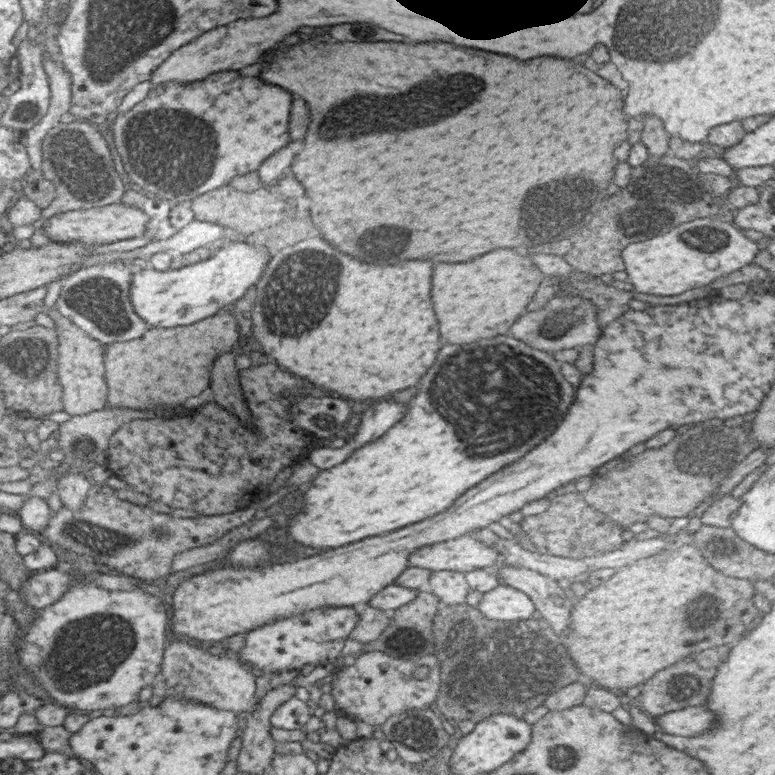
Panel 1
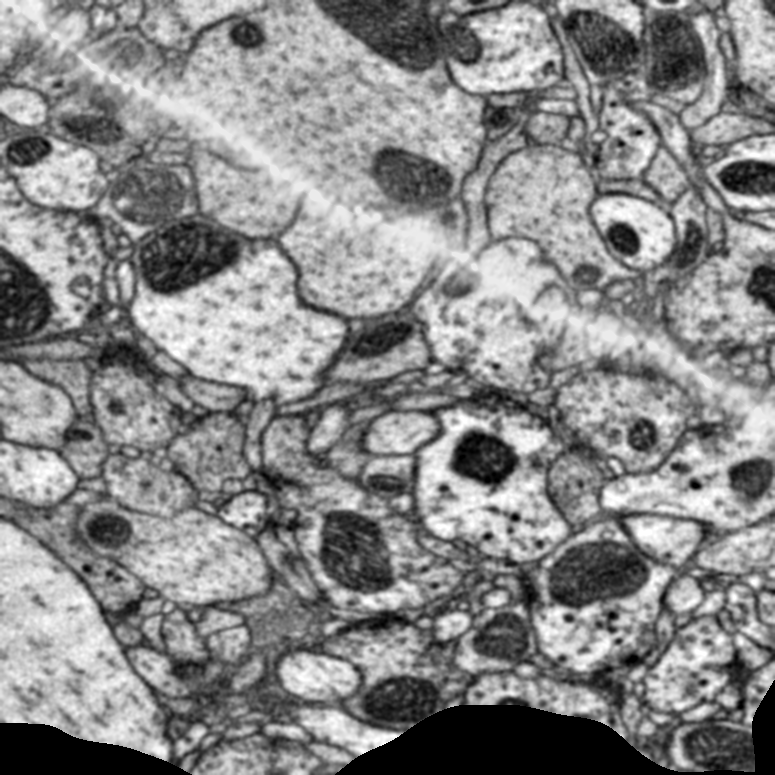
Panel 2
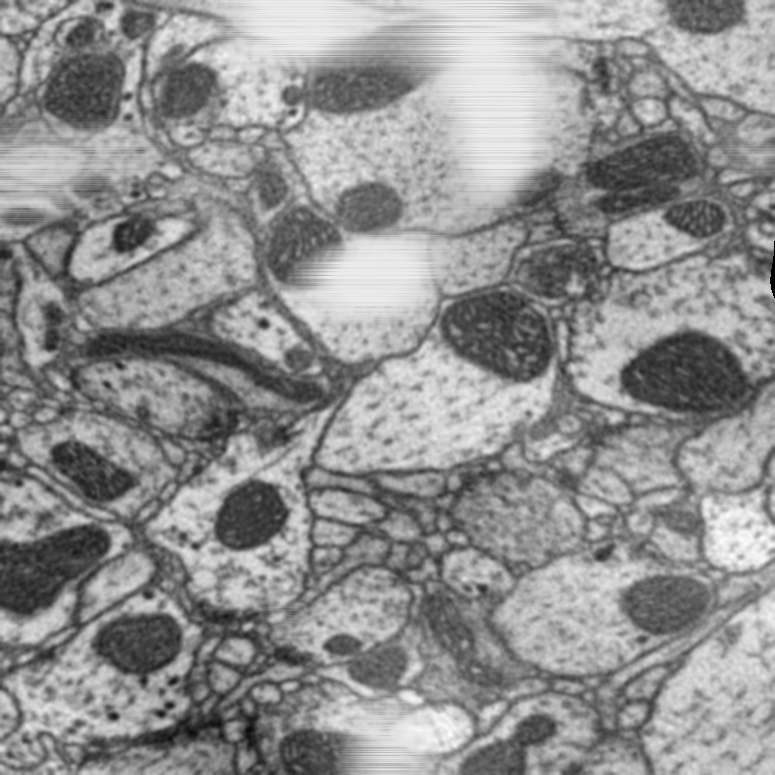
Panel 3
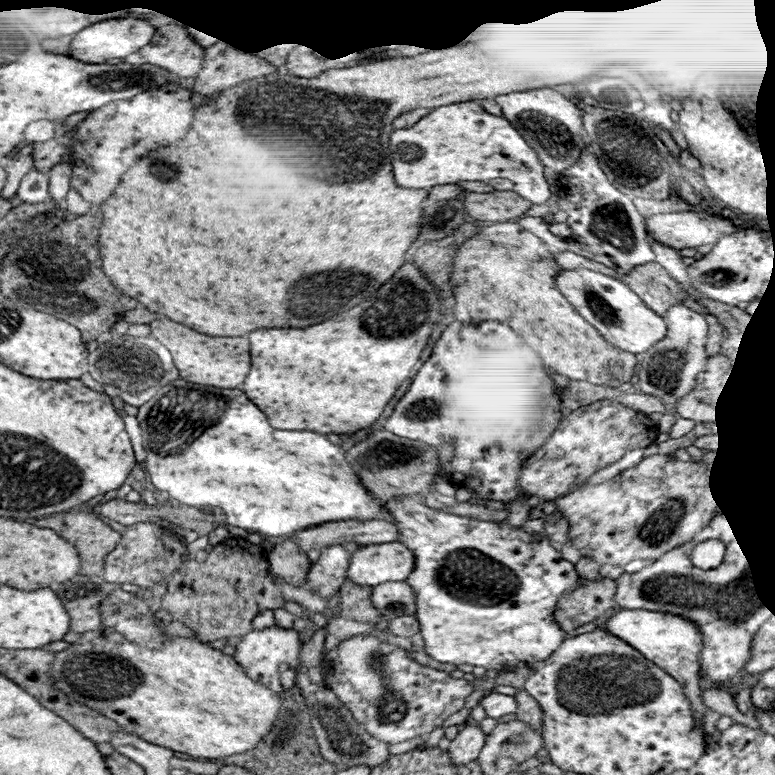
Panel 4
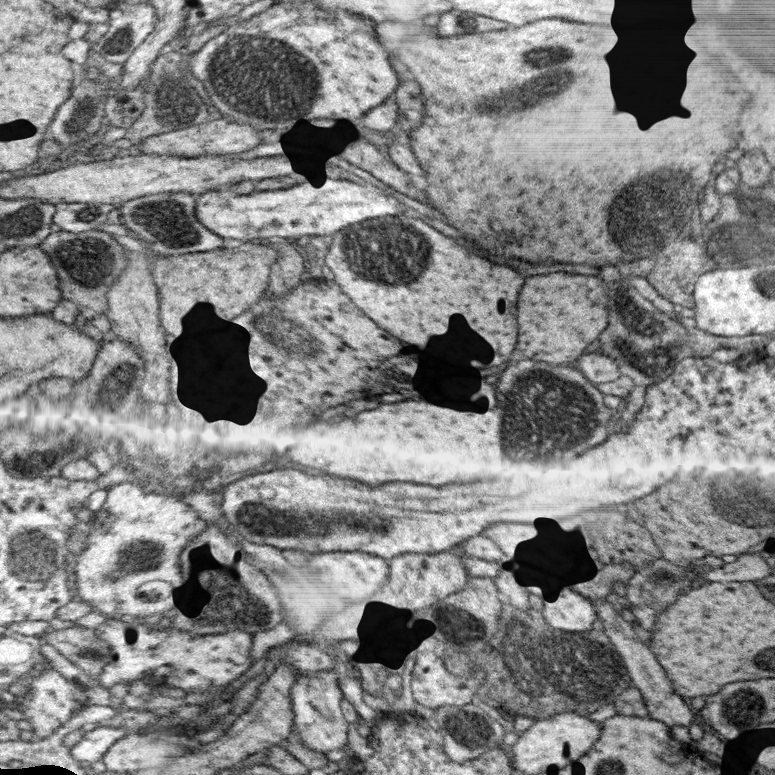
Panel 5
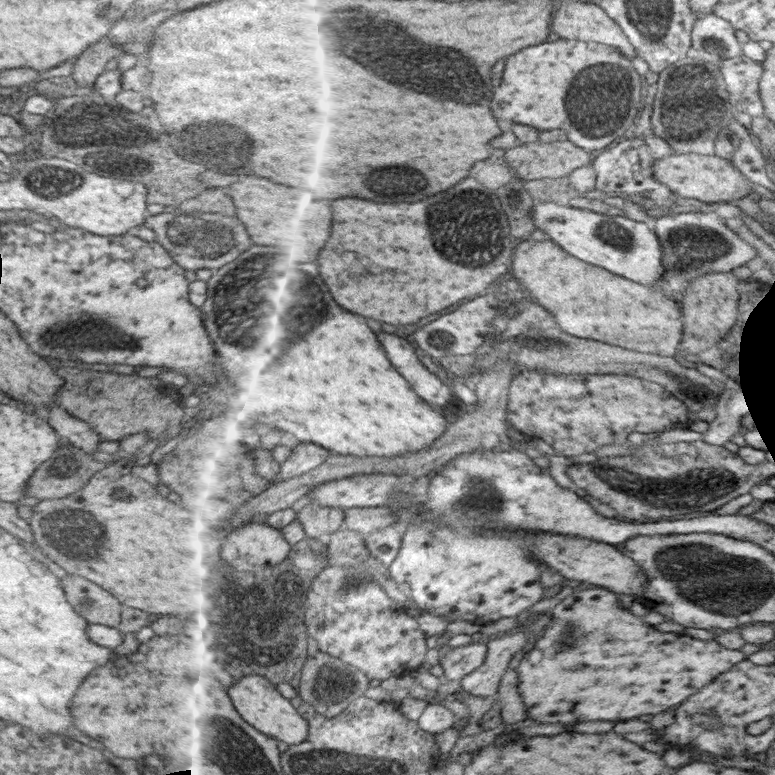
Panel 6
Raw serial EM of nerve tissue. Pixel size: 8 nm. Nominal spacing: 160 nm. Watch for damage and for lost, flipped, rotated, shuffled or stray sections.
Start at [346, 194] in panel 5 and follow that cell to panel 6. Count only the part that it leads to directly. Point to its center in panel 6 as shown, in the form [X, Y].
[626, 247]

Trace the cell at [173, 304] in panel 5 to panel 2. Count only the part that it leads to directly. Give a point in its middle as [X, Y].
[546, 193]

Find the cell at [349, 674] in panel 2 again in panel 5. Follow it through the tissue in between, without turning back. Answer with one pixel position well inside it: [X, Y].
[552, 744]

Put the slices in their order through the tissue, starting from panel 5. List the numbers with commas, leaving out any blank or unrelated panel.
5, 1, 6, 3, 4, 2

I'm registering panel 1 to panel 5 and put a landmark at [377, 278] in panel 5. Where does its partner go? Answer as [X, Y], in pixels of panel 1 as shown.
[298, 321]

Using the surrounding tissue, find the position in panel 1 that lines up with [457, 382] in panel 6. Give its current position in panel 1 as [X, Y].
[303, 454]

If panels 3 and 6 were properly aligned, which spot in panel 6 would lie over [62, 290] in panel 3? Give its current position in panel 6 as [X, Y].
[697, 316]

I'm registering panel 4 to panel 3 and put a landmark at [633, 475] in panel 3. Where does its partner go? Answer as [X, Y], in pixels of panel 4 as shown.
[98, 558]

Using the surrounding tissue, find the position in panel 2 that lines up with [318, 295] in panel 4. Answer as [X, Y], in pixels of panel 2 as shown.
[385, 165]

